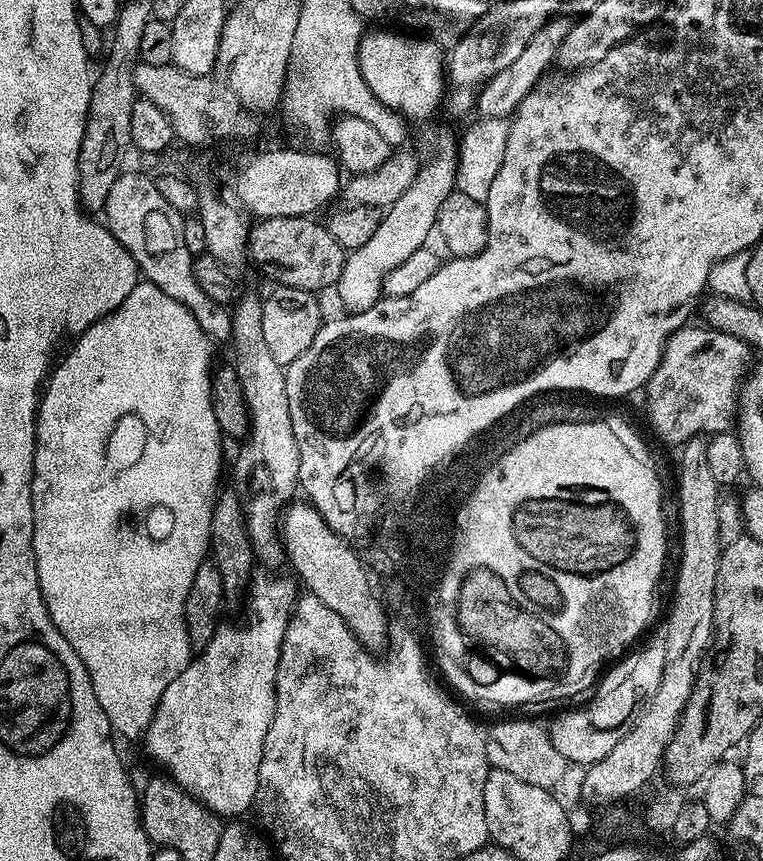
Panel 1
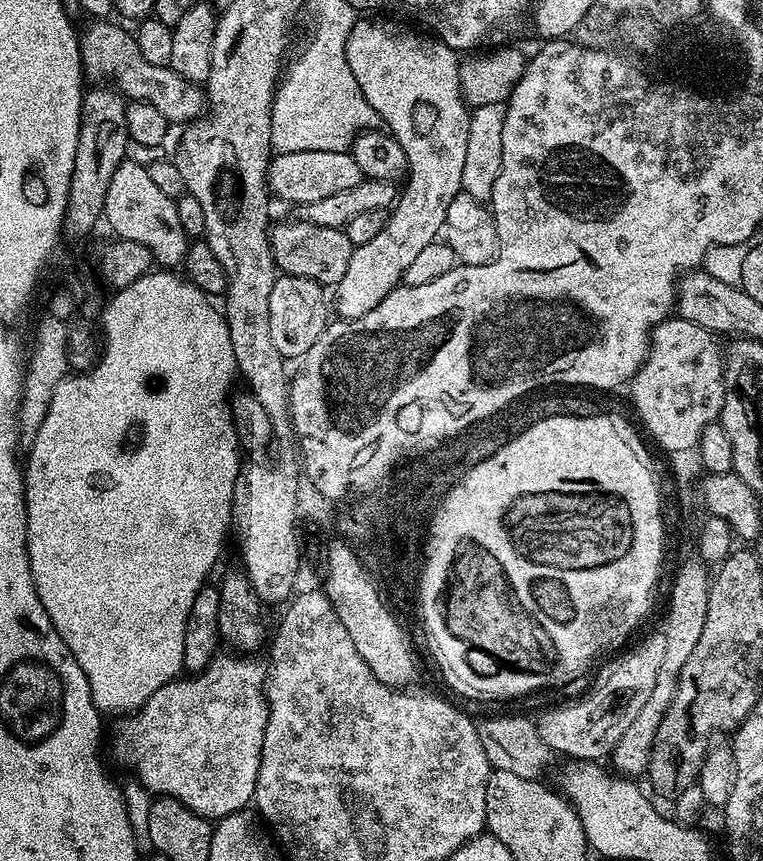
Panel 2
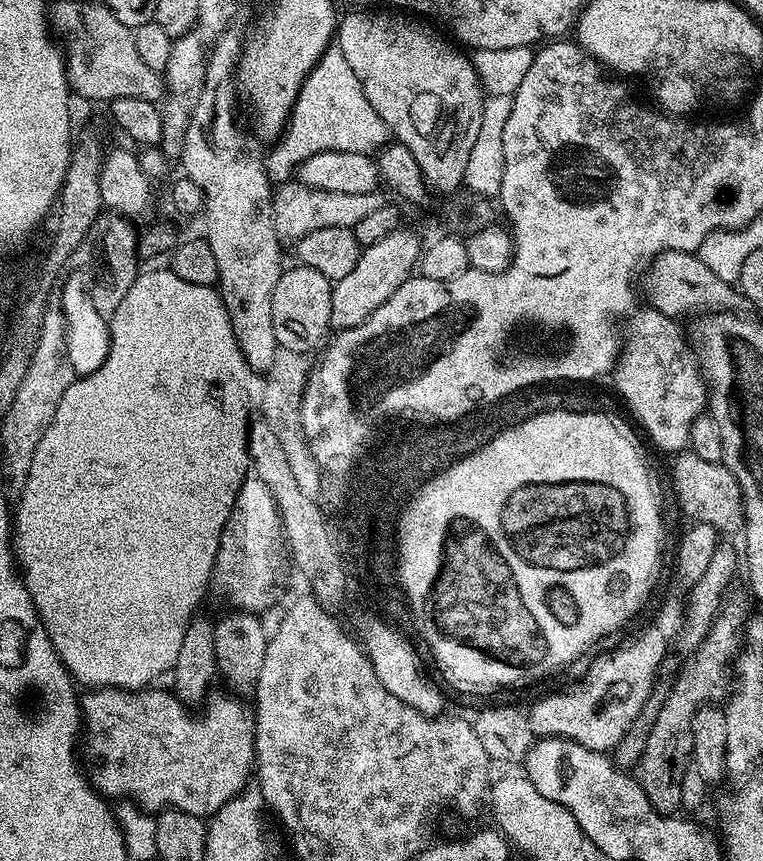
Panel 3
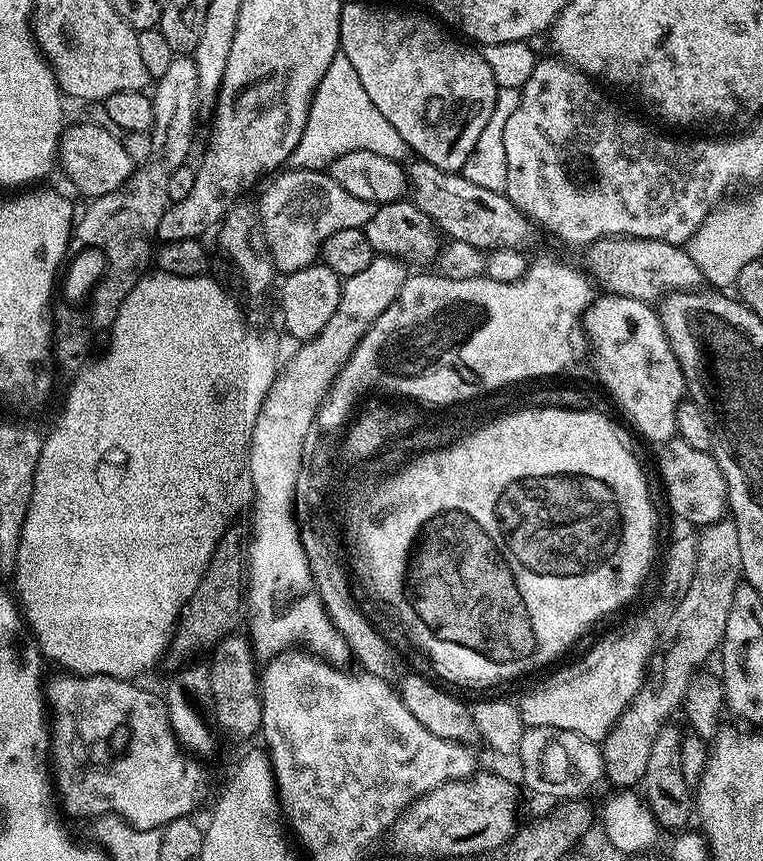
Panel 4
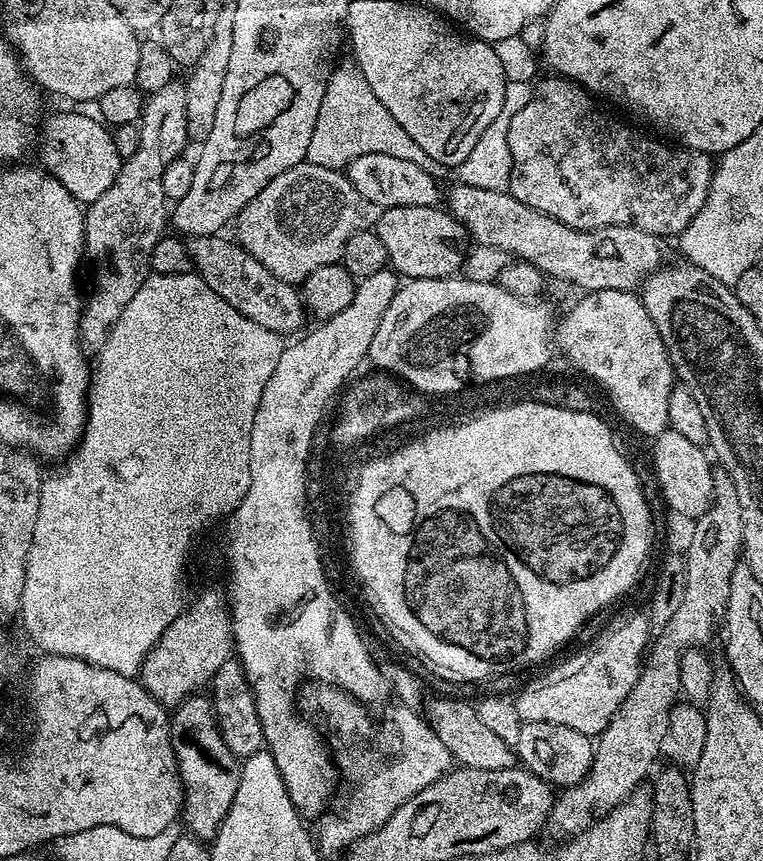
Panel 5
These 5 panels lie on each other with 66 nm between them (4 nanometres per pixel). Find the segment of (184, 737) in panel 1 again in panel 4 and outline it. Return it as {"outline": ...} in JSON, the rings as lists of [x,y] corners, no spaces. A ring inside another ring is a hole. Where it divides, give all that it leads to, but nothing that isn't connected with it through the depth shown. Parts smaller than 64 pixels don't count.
{"outline":[[[59,675],[49,684],[47,681],[46,704],[52,719],[50,764],[63,811],[72,816],[119,818],[141,832],[160,830],[178,818],[191,817],[192,811],[208,796],[208,772],[199,759],[181,748],[170,724],[167,703],[154,693],[139,688],[136,685],[139,683],[132,680],[119,680],[113,676]]]}

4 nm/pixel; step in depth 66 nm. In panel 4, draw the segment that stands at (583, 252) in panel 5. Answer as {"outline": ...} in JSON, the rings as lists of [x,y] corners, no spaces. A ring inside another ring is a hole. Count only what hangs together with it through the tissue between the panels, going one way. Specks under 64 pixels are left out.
{"outline":[[[419,158],[407,165],[410,199],[418,205],[422,214],[435,222],[437,228],[448,240],[470,242],[470,246],[481,250],[498,248],[519,248],[528,250],[536,240],[537,225],[528,215],[514,206],[503,192],[486,190],[470,182],[460,172],[443,172],[430,162]],[[603,236],[583,249],[589,277],[605,293],[645,302],[656,302],[669,292],[691,292],[699,289],[702,277],[694,258],[681,245],[665,240],[643,240],[637,236]]]}

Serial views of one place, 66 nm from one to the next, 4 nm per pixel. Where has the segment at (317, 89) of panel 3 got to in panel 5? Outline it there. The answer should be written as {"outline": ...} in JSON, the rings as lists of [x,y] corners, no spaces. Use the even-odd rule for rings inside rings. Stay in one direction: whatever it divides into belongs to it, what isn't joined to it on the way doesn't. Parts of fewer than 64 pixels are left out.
{"outline":[[[340,62],[333,68],[325,86],[325,97],[318,111],[306,160],[310,164],[344,170],[354,158],[362,158],[362,154],[390,154],[394,158],[406,158],[406,162],[418,160],[414,138],[410,138],[394,114],[374,98],[374,90],[368,88],[366,78],[356,64]]]}

